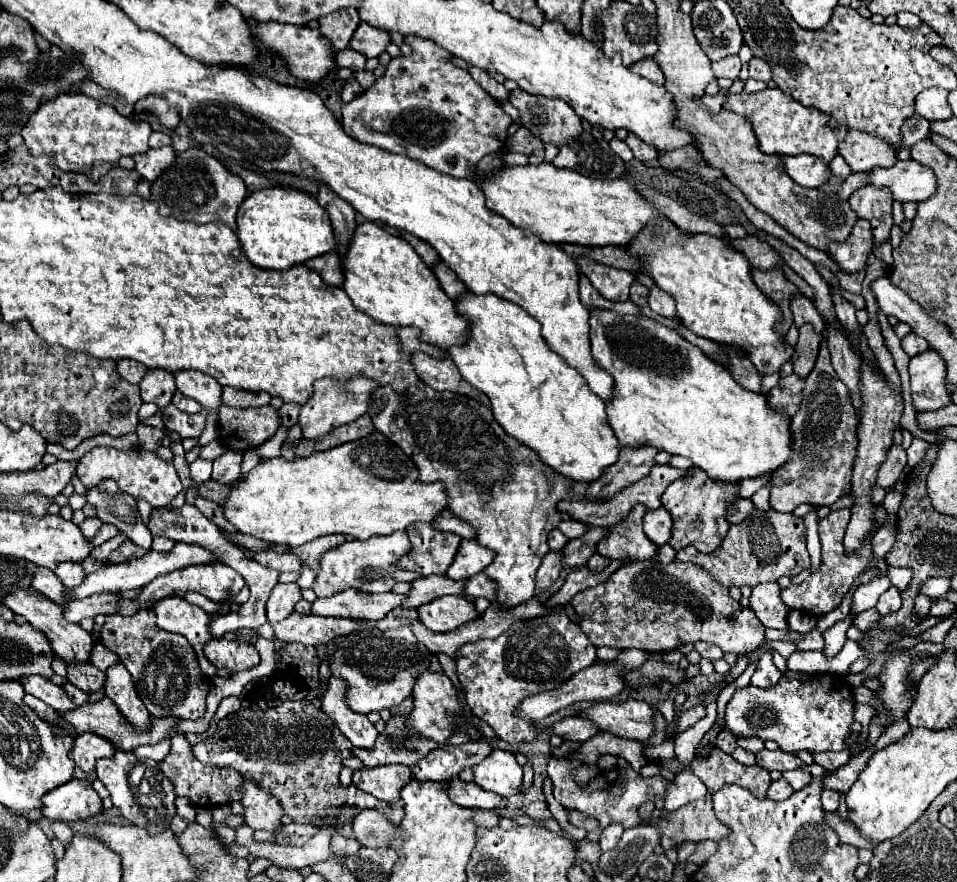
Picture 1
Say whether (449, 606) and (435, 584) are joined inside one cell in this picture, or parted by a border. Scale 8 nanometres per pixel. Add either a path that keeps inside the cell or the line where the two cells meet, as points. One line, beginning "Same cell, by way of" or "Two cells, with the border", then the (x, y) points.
Two cells, with the border (416, 608), (421, 607), (426, 603), (430, 603), (430, 601), (433, 601), (434, 599), (439, 599), (440, 597), (465, 596)

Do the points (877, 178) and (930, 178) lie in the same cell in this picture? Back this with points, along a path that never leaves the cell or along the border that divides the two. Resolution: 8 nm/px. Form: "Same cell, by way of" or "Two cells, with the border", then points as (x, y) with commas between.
Same cell, by way of (903, 182)

